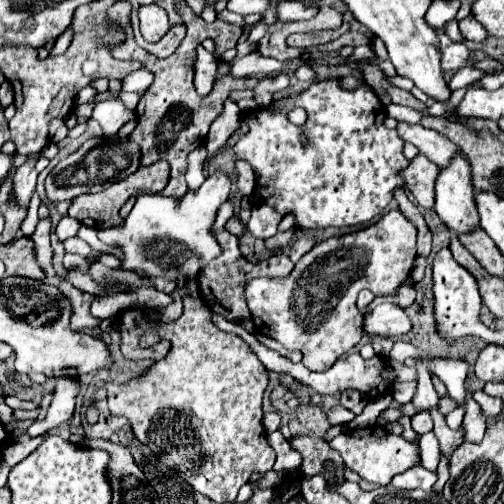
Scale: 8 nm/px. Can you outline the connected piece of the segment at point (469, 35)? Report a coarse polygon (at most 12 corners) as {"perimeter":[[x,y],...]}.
{"perimeter":[[472,16],[460,22],[464,40],[484,42],[486,28],[480,26]]}

